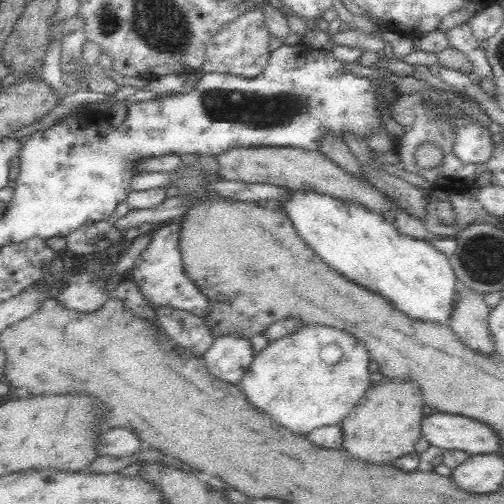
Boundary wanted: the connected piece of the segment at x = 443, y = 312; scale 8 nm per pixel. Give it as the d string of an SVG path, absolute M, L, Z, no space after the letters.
M313 190L290 191L292 194L288 196L288 200L282 200L276 205L284 208L287 218L298 235L316 251L320 258L324 259L326 264L348 280L389 300L394 308L414 320L435 322L436 324L450 322L452 304L456 302L456 292L458 292L456 288L460 282L450 264L449 256L436 250L428 240L415 239L398 233L393 224L387 222L380 212L372 212L361 204L338 200L335 196L326 196Z

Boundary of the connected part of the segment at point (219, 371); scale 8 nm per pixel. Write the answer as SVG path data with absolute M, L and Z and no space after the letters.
M230 334L217 336L203 360L212 375L236 385L254 356L249 338Z

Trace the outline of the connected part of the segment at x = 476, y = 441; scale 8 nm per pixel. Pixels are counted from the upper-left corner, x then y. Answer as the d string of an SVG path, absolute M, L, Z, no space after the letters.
M438 411L420 420L421 437L429 444L447 450L461 450L469 455L498 454L500 435L486 423Z

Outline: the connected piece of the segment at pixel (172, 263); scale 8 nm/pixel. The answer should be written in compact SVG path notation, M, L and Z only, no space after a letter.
M169 221L158 227L147 248L135 260L130 272L133 281L153 307L169 306L203 318L211 311L210 303L204 293L198 290L198 285L184 271L180 247L178 247L180 244L180 225L178 221Z

